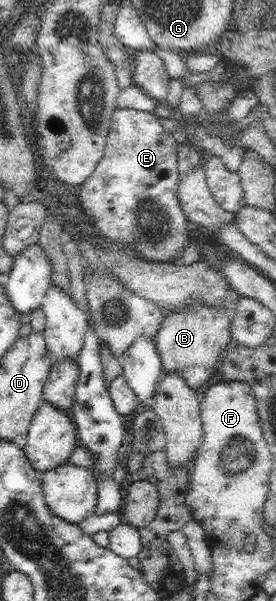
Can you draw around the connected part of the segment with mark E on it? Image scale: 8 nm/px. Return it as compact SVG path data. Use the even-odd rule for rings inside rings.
M117 108L112 112L110 130L105 142L103 158L95 172L79 188L73 202L89 216L92 226L101 236L123 244L134 244L134 255L146 260L177 262L178 251L184 251L189 242L188 218L177 198L180 173L177 170L179 143L173 133L165 130L155 113L133 108Z

